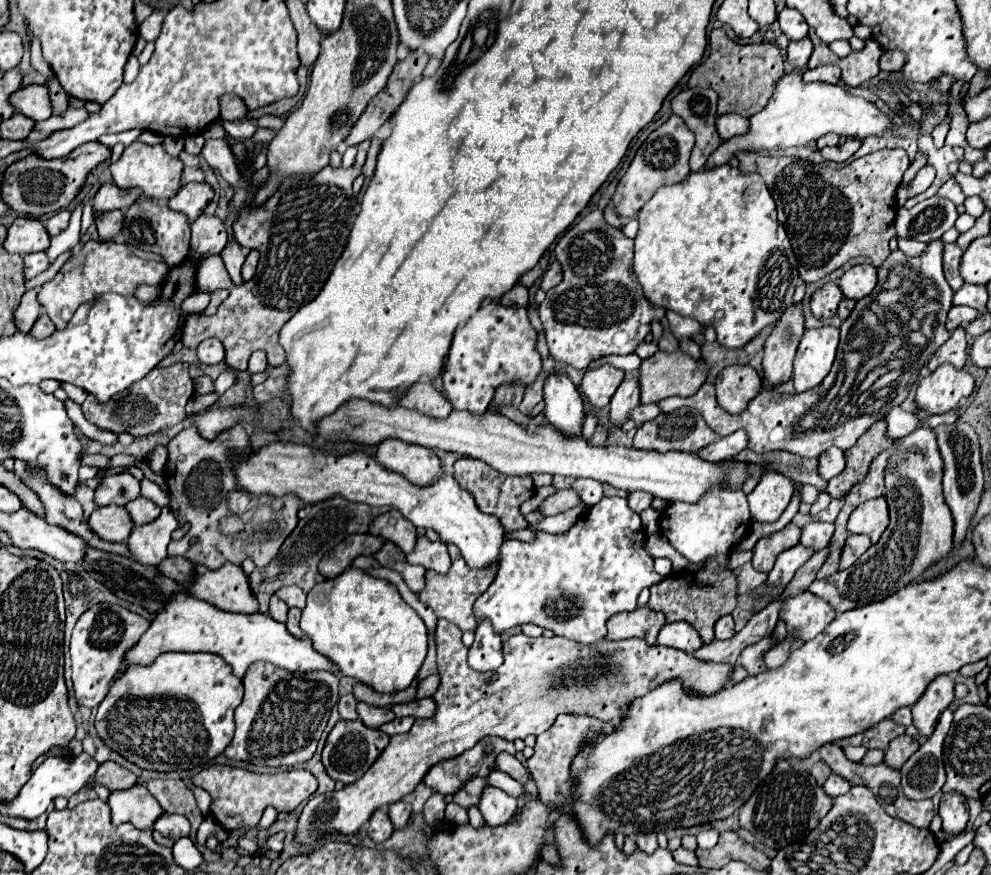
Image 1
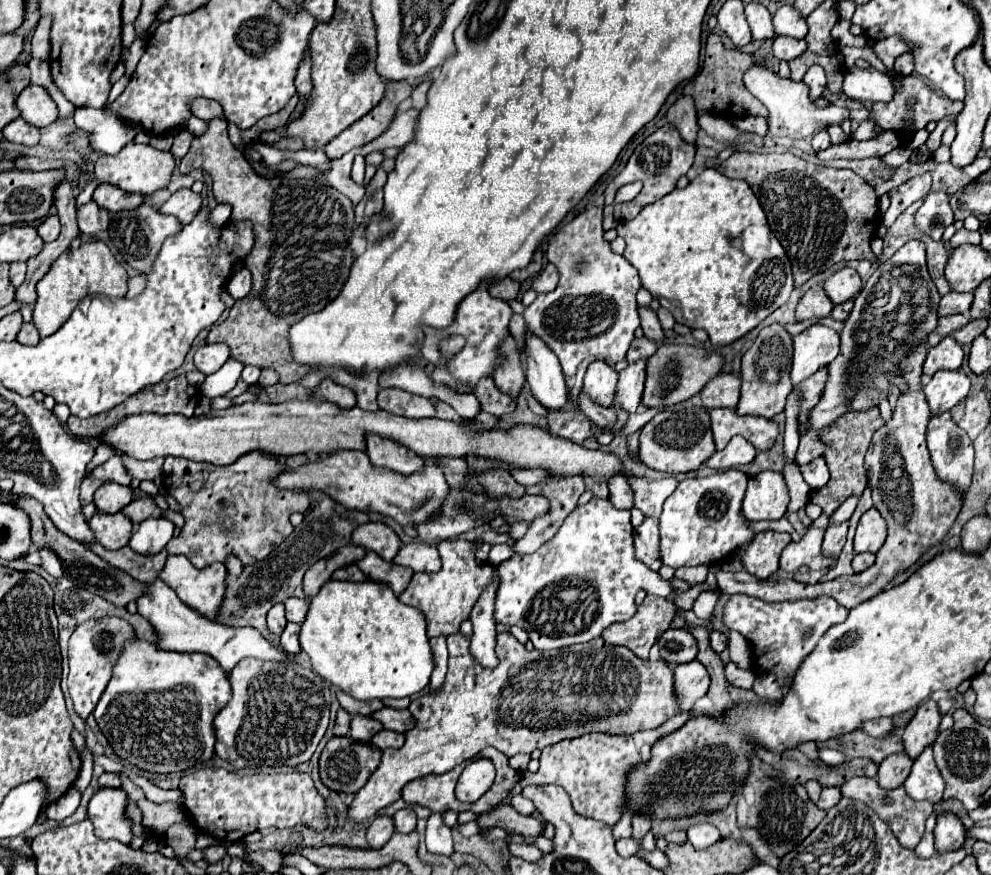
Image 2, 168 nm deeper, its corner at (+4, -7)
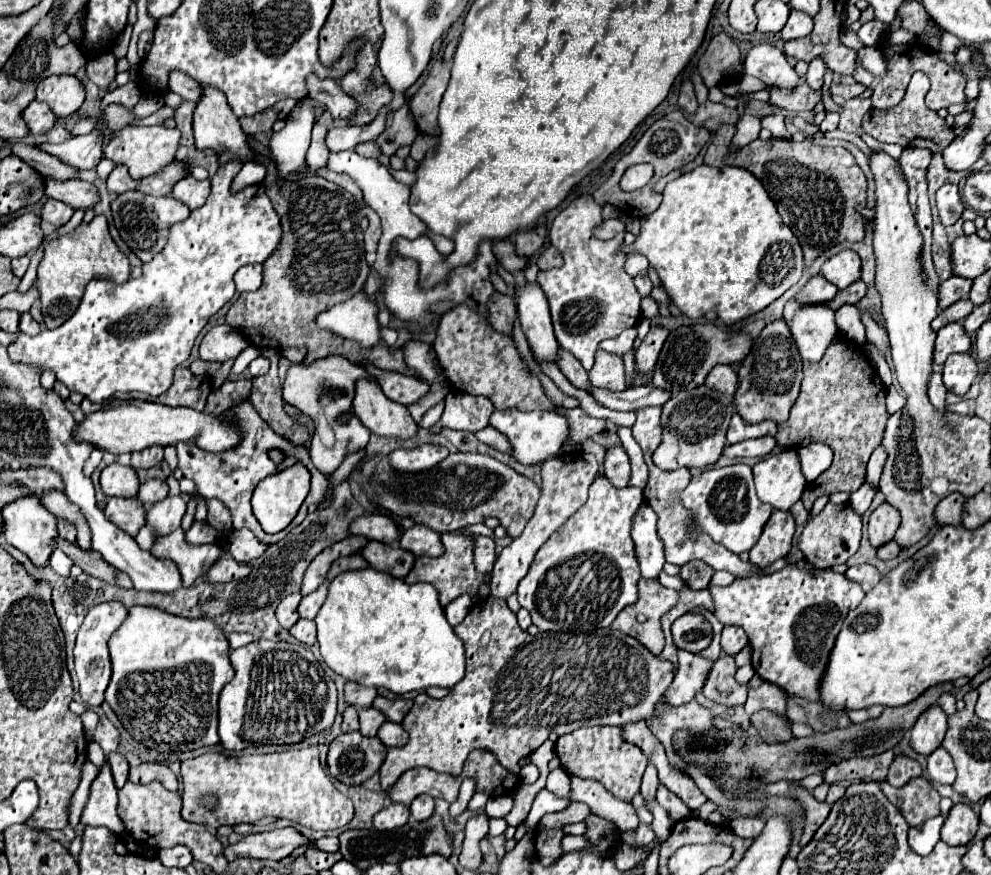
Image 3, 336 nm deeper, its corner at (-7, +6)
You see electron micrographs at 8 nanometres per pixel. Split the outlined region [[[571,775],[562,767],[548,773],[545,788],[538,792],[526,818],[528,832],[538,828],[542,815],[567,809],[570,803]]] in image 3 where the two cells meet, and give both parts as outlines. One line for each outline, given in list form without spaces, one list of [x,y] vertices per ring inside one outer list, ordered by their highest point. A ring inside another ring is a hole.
[[[562,767],[548,773],[545,788],[558,798],[570,802],[571,775],[567,774]]]
[[[543,788],[535,797],[528,817],[525,820],[527,831],[534,832],[534,830],[538,828],[539,820],[542,819],[542,815],[567,809],[569,803],[569,801],[551,794],[547,788]]]

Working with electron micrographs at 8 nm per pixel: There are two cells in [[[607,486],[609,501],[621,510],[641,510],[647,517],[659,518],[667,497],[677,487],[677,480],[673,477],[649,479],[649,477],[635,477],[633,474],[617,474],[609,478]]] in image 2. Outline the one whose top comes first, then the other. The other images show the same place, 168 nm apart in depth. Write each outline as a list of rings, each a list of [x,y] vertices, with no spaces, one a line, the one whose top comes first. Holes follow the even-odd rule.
[[[626,473],[617,474],[614,478],[609,478],[607,486],[609,491],[609,501],[621,510],[633,510],[633,490],[626,479]]]
[[[626,473],[626,479],[633,490],[634,508],[653,518],[659,518],[667,497],[672,495],[678,484],[675,478],[669,476],[649,479]]]

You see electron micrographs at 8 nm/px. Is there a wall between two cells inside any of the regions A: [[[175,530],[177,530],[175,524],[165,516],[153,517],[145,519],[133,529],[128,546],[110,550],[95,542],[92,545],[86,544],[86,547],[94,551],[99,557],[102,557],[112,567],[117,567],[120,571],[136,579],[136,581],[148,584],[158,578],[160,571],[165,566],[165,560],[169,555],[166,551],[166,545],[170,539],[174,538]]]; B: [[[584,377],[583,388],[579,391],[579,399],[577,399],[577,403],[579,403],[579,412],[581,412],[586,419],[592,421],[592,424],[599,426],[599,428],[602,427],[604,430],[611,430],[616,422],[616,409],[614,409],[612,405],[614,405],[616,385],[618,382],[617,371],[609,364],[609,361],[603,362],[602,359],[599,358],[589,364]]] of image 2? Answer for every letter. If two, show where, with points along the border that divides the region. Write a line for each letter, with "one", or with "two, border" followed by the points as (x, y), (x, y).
A: two, border (127, 546), (141, 554), (153, 554), (165, 548)
B: two, border (581, 390), (594, 402), (598, 402), (602, 406), (611, 406)

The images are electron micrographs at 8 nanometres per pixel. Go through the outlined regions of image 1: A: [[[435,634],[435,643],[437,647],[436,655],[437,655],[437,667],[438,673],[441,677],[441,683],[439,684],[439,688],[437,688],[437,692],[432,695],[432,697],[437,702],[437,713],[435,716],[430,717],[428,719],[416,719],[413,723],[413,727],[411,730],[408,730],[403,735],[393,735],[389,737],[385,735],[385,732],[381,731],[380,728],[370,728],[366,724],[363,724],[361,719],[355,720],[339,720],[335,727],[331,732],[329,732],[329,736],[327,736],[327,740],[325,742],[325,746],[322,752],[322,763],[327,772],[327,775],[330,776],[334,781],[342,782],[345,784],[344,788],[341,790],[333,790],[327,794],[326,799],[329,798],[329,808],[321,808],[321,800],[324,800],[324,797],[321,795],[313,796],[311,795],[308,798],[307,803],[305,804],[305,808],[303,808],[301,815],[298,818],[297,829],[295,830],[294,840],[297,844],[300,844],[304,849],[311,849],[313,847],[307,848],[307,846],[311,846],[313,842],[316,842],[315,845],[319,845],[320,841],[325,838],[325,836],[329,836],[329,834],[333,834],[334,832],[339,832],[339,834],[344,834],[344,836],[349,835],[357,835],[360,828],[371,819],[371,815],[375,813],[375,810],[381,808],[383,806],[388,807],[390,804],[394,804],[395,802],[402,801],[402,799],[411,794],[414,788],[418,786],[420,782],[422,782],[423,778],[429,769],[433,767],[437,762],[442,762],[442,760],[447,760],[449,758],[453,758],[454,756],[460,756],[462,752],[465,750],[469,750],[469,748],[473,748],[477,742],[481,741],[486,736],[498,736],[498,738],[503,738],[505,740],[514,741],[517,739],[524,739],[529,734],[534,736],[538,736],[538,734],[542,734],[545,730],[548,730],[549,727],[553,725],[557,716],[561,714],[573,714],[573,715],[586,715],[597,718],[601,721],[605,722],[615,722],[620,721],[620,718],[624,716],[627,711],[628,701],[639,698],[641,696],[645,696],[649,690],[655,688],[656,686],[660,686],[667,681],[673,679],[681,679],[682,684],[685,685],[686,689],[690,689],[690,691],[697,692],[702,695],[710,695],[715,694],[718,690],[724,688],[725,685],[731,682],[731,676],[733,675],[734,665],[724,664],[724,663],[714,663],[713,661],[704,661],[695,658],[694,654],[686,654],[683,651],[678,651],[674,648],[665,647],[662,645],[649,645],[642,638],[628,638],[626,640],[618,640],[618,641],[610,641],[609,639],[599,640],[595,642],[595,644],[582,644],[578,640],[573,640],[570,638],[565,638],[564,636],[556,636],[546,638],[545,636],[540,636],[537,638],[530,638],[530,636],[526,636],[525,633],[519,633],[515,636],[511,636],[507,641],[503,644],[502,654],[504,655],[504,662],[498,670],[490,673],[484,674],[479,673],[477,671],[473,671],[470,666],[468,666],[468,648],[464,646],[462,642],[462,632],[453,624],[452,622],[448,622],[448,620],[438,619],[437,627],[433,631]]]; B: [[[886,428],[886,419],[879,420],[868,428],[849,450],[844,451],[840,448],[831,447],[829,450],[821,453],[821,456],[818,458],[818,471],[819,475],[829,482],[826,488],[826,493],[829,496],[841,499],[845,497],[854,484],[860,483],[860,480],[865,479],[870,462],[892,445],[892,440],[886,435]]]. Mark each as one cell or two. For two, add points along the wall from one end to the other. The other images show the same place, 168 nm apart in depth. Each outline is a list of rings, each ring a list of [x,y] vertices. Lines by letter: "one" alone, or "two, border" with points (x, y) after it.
A: two, border (390, 737), (383, 751), (364, 774), (355, 781), (345, 785)
B: two, border (844, 451), (844, 468), (836, 476), (827, 480)

